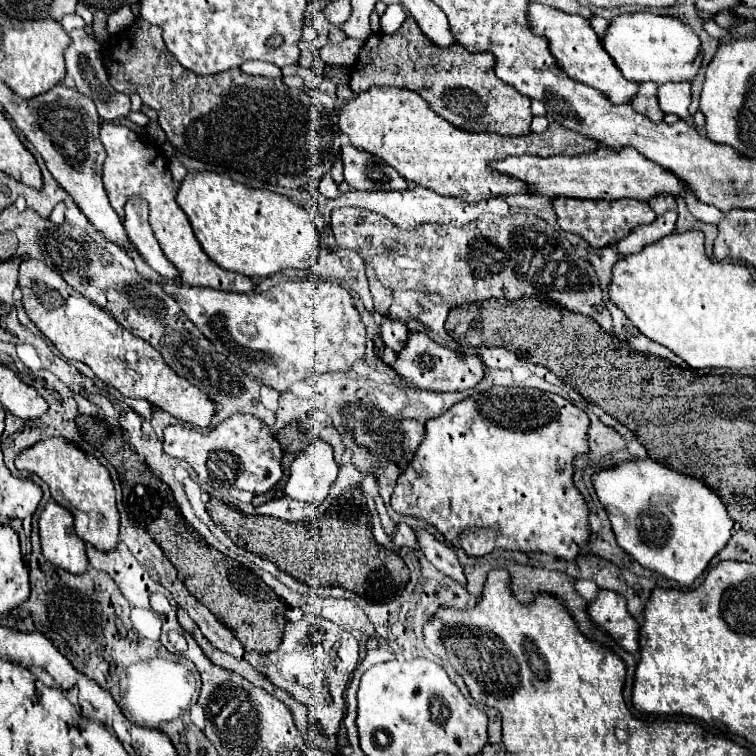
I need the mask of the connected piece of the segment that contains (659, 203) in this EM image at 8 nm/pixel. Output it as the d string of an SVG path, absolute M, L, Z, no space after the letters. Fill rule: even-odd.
M668 194L652 198L648 204L650 204L650 208L652 208L658 216L662 216L664 212L668 212L668 210L674 210L674 208L676 208L676 200L674 200L674 196L668 196Z

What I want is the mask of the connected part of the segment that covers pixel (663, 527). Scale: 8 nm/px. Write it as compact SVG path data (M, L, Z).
M632 458L604 468L592 476L592 486L598 500L608 512L618 546L644 568L676 580L684 586L690 586L706 570L708 562L726 546L732 536L734 522L726 514L724 504L720 504L720 498L708 486L704 486L696 478L678 474L672 468L652 462L650 458Z

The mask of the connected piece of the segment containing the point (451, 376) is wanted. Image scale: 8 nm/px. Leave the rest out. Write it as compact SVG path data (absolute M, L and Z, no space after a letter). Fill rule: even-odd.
M412 332L404 344L404 350L396 352L396 360L392 370L402 376L404 384L420 390L436 390L436 392L456 392L474 388L484 378L484 364L474 354L460 354L450 348L436 344L424 332Z

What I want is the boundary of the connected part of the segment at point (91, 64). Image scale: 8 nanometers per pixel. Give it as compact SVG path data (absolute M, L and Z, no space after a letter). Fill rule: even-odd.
M72 30L68 36L70 36L70 46L66 48L64 58L66 58L66 72L74 80L74 86L82 94L86 94L88 98L94 100L96 110L102 120L118 120L118 118L128 116L130 98L122 92L116 92L112 88L112 84L108 82L108 74L106 74L104 64L100 60L100 44L92 36L88 36L84 30Z

